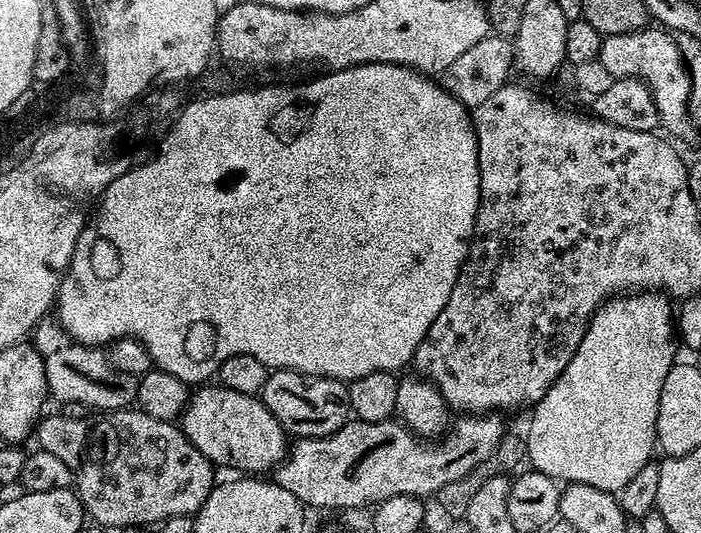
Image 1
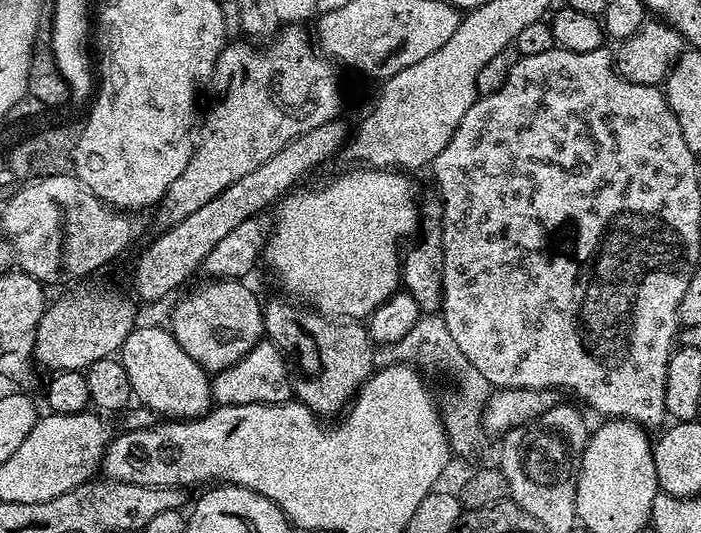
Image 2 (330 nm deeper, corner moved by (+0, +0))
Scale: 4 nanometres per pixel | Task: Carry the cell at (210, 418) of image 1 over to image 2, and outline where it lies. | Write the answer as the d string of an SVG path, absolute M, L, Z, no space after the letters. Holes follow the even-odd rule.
M167 327L133 328L120 347L118 359L130 378L133 397L143 407L156 413L157 417L171 418L173 421L194 420L213 407L209 373L194 362L194 358L190 358L182 346L178 346Z

